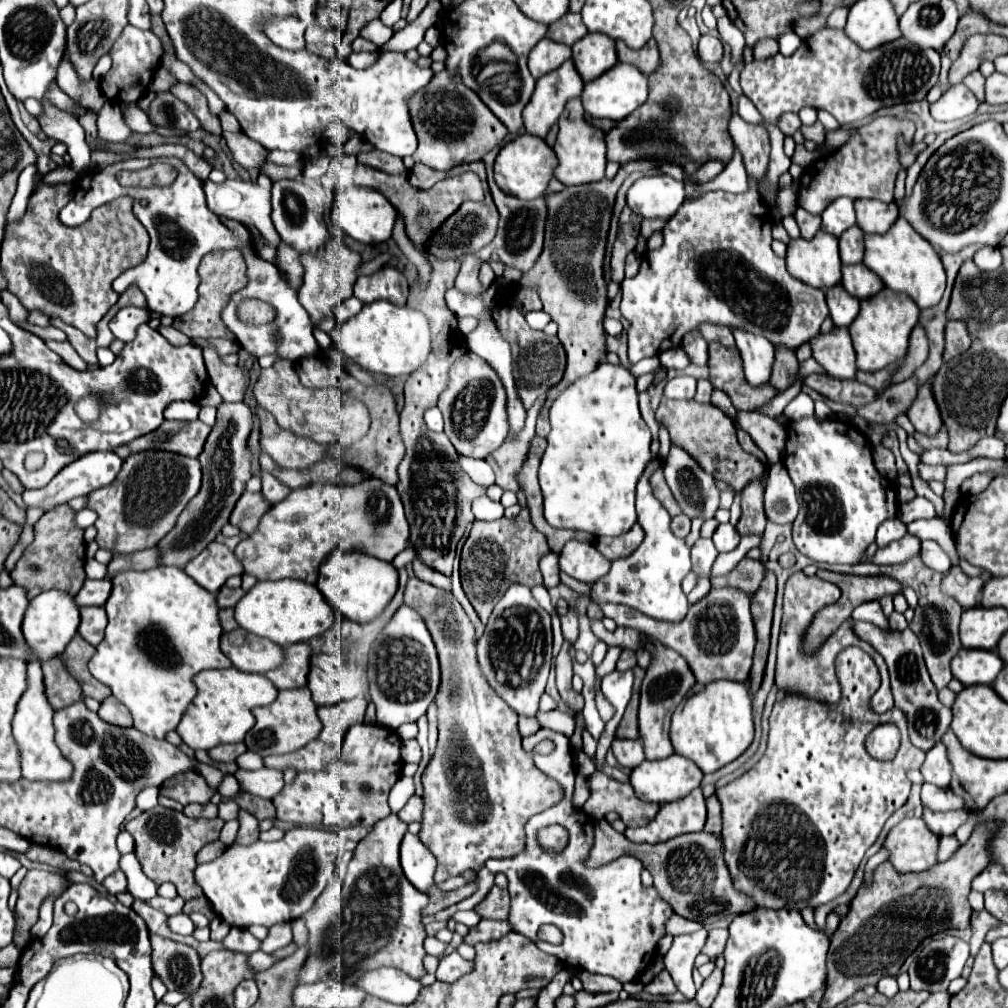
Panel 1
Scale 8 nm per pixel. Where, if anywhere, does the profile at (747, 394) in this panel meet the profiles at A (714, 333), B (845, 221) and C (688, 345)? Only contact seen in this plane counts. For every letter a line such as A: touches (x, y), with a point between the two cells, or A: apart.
A: touches (722, 344)
B: apart
C: touches (708, 355)

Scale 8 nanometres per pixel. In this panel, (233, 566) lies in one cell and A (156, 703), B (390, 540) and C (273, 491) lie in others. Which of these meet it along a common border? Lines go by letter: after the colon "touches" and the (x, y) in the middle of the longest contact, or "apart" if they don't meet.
A: touches (198, 582)
B: touches (239, 560)
C: apart

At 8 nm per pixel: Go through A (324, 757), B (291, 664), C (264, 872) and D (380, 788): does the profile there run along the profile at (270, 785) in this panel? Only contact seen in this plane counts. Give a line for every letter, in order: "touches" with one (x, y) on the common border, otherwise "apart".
A: touches (274, 768)
B: apart
C: apart
D: touches (278, 791)

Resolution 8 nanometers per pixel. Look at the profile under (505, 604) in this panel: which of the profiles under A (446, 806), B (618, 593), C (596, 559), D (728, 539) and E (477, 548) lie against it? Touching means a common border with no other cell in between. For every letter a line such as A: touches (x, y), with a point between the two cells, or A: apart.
A: touches (488, 683)
B: apart
C: apart
D: apart
E: touches (502, 596)

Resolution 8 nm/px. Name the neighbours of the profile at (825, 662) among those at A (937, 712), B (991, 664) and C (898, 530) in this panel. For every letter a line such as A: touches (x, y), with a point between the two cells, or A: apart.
A: touches (880, 656)
B: apart
C: apart

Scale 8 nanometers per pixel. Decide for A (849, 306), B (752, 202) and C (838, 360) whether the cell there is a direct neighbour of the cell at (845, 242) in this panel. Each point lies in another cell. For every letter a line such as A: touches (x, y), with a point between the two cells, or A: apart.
A: apart
B: apart
C: apart

